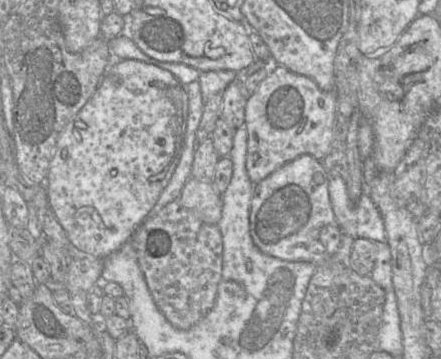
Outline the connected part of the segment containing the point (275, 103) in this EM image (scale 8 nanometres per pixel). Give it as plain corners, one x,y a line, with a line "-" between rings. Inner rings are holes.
274,65
270,74
248,97
245,126
248,133
246,169
253,184
297,157
308,154
322,161
332,144
336,94
320,89
309,77

